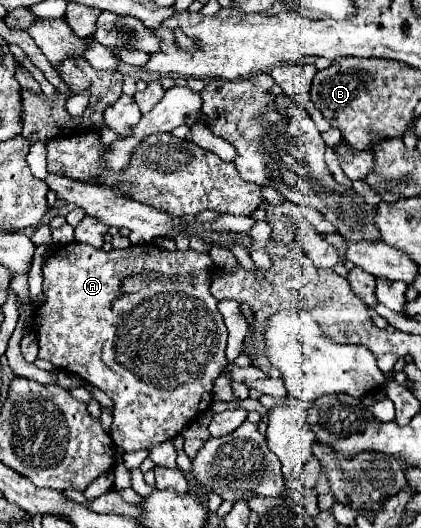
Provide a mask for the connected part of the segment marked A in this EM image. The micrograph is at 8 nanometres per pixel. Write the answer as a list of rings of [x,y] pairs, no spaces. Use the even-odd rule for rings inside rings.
[[[69,243],[69,245],[61,245],[53,251],[53,255],[47,259],[47,263],[43,265],[43,289],[47,295],[47,301],[43,307],[37,309],[37,319],[33,323],[33,331],[37,333],[39,339],[39,359],[53,363],[57,369],[75,373],[77,377],[85,379],[89,385],[105,391],[113,403],[113,425],[111,425],[111,437],[115,441],[115,445],[119,445],[125,453],[131,451],[139,451],[139,449],[149,449],[153,445],[159,445],[163,441],[173,439],[175,435],[179,435],[197,415],[205,413],[213,401],[213,381],[223,373],[223,369],[227,367],[227,357],[225,357],[225,347],[227,347],[227,327],[223,321],[223,315],[217,309],[217,299],[211,295],[209,291],[209,277],[215,269],[215,263],[211,261],[209,255],[201,255],[195,253],[191,249],[187,251],[161,251],[157,249],[153,243],[151,245],[129,245],[127,249],[111,249],[111,251],[103,251],[103,249],[93,249],[91,245],[83,245],[83,243]],[[137,275],[157,275],[157,279],[149,281],[143,285],[141,291],[135,293],[123,293],[123,281],[127,277],[137,277]],[[189,275],[189,281],[179,281],[177,277]]]

